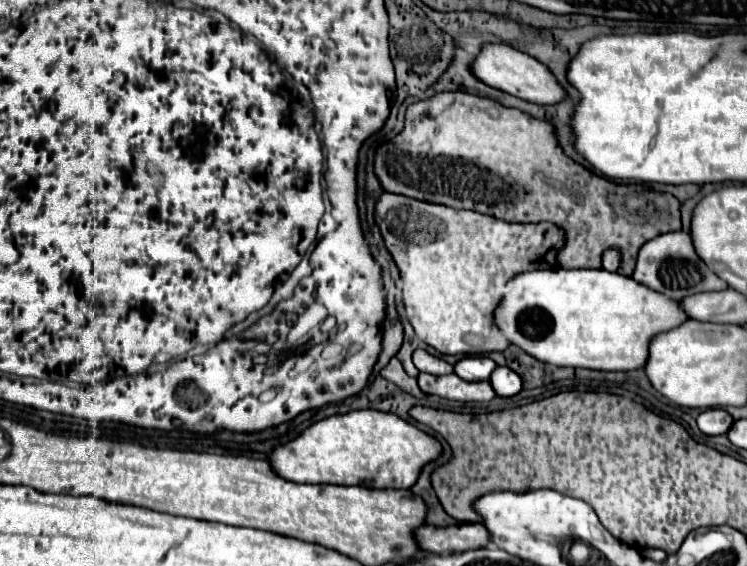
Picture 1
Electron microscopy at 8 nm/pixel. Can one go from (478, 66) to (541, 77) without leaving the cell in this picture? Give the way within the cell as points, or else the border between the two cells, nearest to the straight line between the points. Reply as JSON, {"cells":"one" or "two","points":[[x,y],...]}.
{"cells":"one","points":[[493,73]]}

